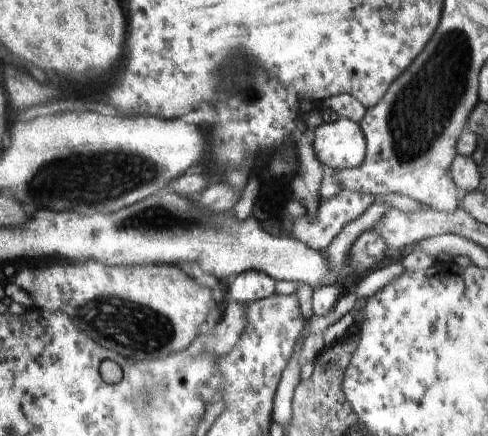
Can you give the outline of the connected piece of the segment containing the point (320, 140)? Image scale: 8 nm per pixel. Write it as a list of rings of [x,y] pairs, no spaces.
[[[347,118],[328,123],[322,120],[313,135],[314,158],[332,170],[358,168],[368,156],[368,139],[362,127]]]

